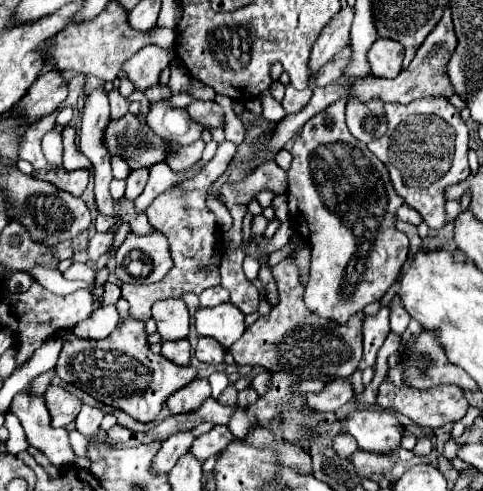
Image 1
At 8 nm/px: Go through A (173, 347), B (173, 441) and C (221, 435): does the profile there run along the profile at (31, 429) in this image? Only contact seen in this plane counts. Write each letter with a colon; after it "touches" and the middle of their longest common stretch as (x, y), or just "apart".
A: apart
B: apart
C: apart

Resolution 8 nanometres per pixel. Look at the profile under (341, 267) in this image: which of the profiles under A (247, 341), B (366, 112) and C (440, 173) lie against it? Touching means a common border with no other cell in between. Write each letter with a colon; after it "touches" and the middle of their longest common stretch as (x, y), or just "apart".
A: touches (322, 316)
B: touches (349, 129)
C: touches (387, 172)

